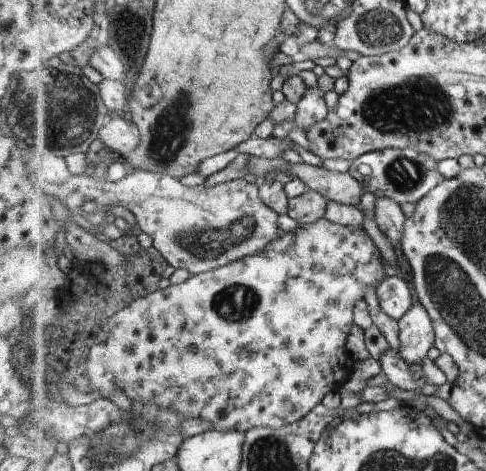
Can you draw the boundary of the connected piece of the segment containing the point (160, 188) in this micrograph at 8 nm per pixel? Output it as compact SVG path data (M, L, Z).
M134 171L118 182L105 182L99 187L97 179L99 211L107 211L113 205L121 205L130 210L137 221L138 231L143 231L153 239L153 245L165 256L169 265L185 268L191 275L202 274L228 263L249 258L266 249L281 237L278 211L269 207L260 195L260 187L243 179L220 183L216 186L187 186L179 178L167 174L148 171Z

